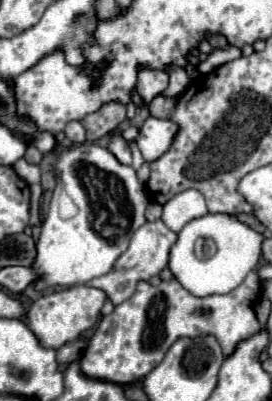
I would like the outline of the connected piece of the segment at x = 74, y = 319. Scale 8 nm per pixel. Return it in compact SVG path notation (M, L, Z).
M75 285L65 291L43 295L29 307L29 311L25 315L25 325L37 335L37 339L43 347L59 349L67 343L79 339L87 329L93 329L97 325L105 299L107 299L107 295L101 289L87 287L87 285Z

